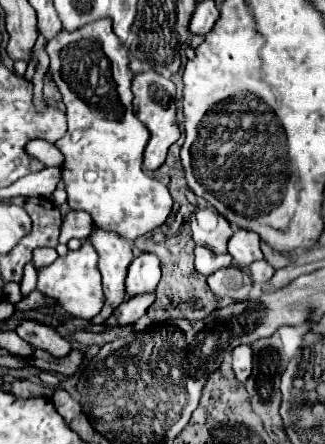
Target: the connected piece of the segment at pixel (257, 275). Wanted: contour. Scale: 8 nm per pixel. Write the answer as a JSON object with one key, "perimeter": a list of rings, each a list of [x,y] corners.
{"perimeter":[[[255,261],[249,265],[249,271],[251,271],[251,277],[255,283],[267,283],[271,281],[275,269],[267,263],[267,261]]]}

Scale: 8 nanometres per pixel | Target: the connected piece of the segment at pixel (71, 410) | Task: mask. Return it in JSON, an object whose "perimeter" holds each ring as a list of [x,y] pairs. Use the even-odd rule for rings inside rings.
{"perimeter":[[[55,389],[55,393],[53,393],[53,405],[55,405],[55,409],[57,409],[67,421],[71,421],[71,417],[73,417],[75,413],[79,413],[79,403],[77,403],[75,399],[71,399],[71,395],[69,395],[67,391],[63,391],[63,389]]]}

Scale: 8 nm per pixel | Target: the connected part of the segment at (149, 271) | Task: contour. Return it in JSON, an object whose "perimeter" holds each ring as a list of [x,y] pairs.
{"perimeter":[[[141,253],[129,265],[127,279],[125,279],[125,295],[131,297],[141,293],[153,293],[159,279],[161,279],[159,259],[151,253]]]}

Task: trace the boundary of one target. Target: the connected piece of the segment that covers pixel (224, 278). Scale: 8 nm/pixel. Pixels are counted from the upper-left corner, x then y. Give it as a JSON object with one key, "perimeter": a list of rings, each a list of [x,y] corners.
{"perimeter":[[[237,265],[215,271],[207,277],[207,283],[217,297],[231,297],[235,301],[245,301],[253,289],[249,273]]]}

